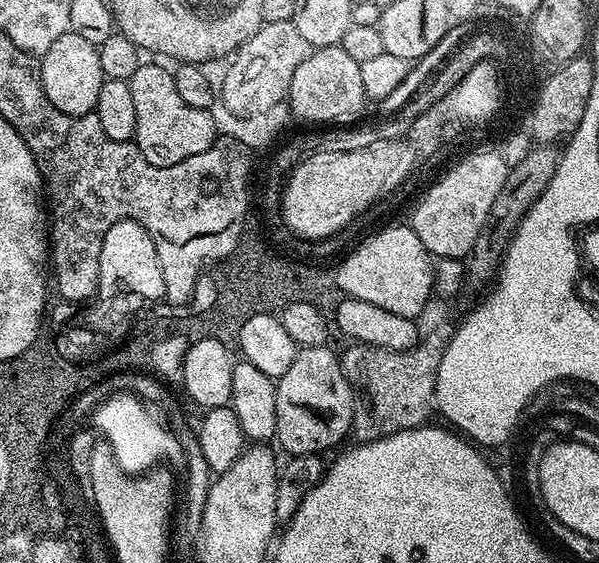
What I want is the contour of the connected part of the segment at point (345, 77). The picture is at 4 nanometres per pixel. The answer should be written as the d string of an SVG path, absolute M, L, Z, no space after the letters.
M329 45L314 49L300 63L296 75L292 75L292 87L288 98L293 116L298 121L311 121L314 127L353 126L363 119L362 112L368 106L360 65L348 56L341 45Z

